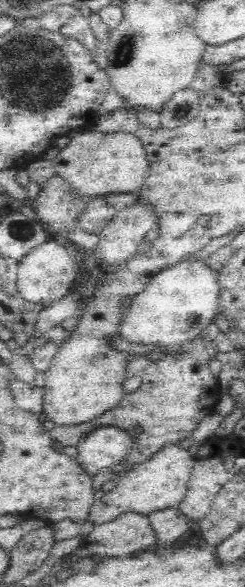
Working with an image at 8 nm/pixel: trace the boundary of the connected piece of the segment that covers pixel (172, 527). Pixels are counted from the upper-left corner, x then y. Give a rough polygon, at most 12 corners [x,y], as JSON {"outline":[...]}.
{"outline":[[177,508],[148,515],[157,547],[184,538],[188,520]]}

